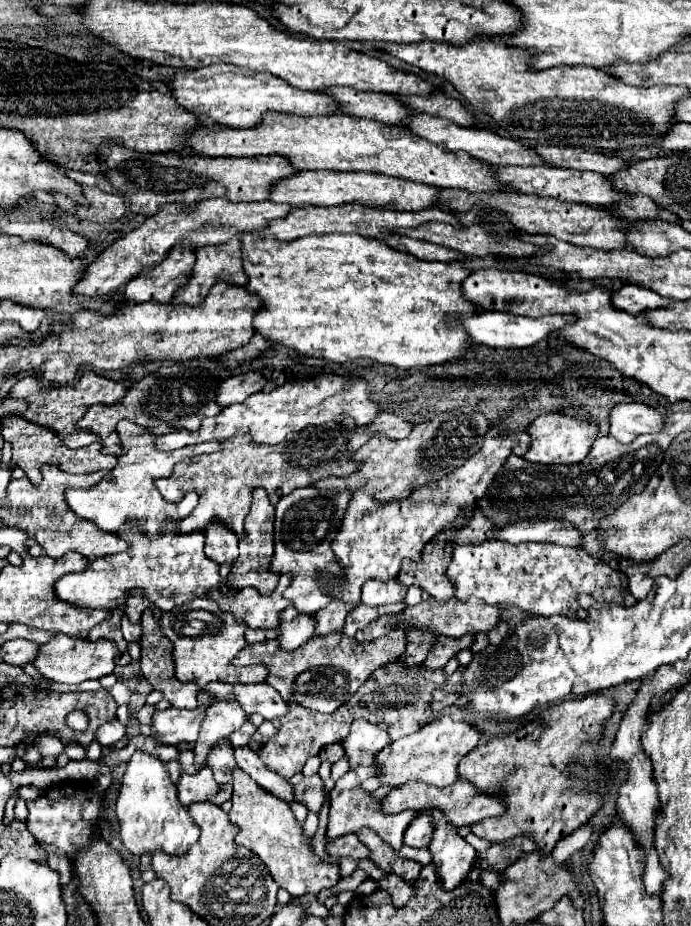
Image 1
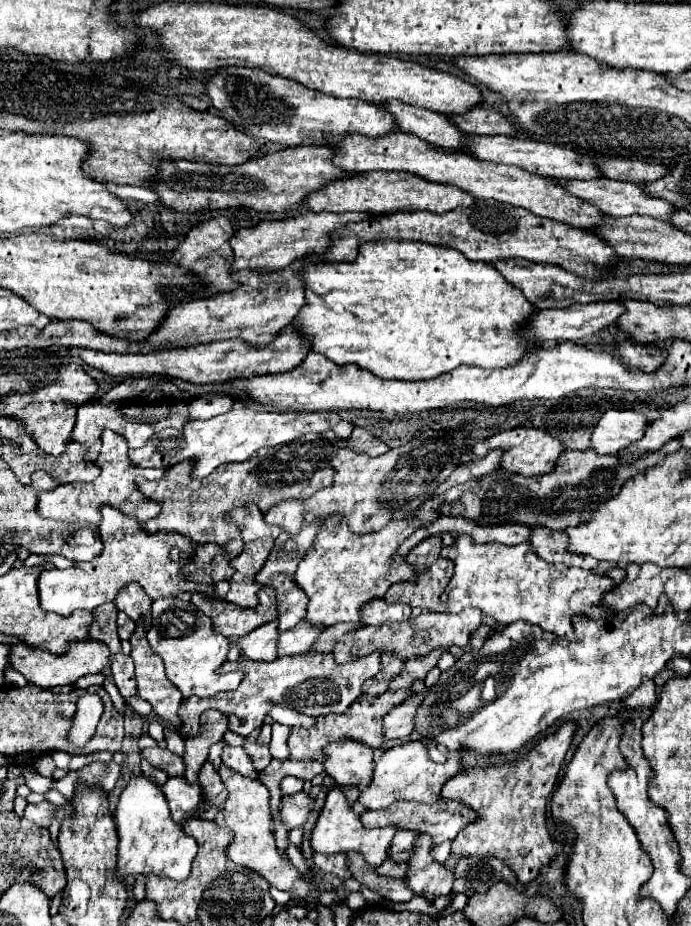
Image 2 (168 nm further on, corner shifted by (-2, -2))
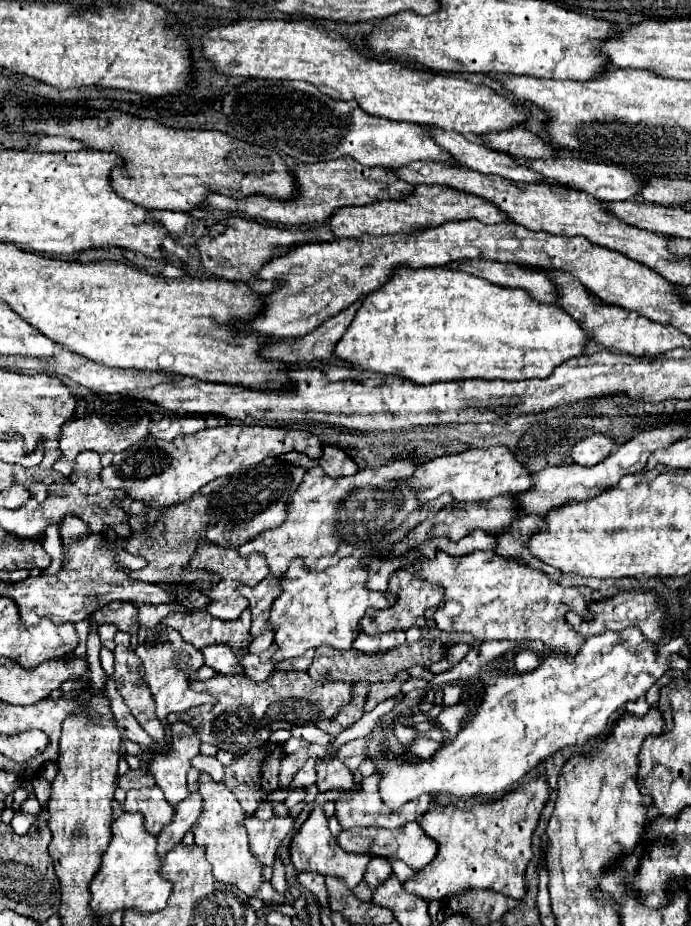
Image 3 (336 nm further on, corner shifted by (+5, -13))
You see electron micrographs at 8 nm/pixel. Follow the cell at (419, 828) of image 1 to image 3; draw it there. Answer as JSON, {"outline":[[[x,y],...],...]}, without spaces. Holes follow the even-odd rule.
{"outline":[[[372,858],[368,864],[368,870],[364,874],[364,880],[370,884],[370,888],[376,888],[390,874],[392,874],[392,866],[390,866],[388,858]]]}

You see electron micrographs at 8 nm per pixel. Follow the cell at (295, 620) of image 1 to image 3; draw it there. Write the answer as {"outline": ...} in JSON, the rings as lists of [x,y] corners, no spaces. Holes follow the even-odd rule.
{"outline":[[[206,646],[202,650],[206,666],[212,666],[220,674],[244,674],[244,668],[240,664],[240,658],[248,654],[248,648],[232,650],[230,646]]]}

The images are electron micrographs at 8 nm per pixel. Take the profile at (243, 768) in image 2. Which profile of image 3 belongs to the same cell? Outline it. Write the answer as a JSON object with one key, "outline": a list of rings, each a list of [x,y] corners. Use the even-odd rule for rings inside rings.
{"outline":[[[196,756],[192,758],[192,766],[200,772],[206,772],[212,776],[212,780],[222,780],[224,778],[224,766],[218,762],[216,756]]]}

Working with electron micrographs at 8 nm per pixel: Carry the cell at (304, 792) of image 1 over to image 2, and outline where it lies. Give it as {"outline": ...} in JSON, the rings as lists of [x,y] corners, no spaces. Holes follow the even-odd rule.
{"outline":[[[299,791],[291,797],[281,799],[279,817],[281,817],[281,821],[287,829],[295,829],[295,827],[301,827],[307,821],[311,807],[313,807],[313,799],[307,793]]]}

